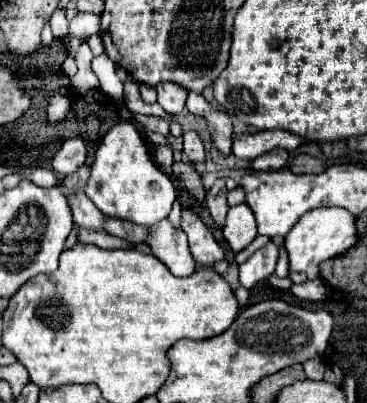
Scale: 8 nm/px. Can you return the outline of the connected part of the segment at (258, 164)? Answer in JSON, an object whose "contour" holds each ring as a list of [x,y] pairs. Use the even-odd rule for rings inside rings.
{"contour":[[[270,150],[262,156],[258,156],[254,162],[252,162],[252,168],[258,170],[258,172],[272,172],[272,170],[280,170],[286,166],[286,160],[288,160],[288,152],[286,150]]]}

